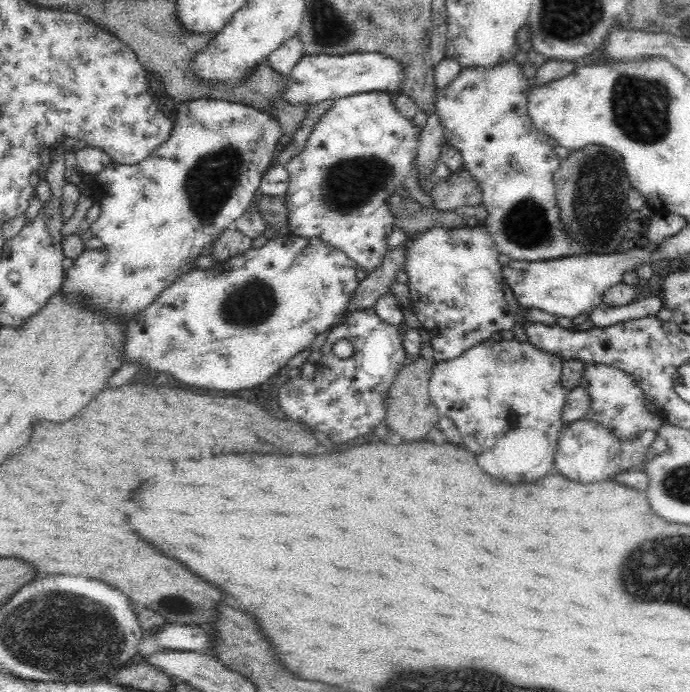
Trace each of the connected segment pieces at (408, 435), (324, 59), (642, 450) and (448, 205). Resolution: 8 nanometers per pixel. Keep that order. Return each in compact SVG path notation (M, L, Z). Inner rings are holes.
M420 356L417 359L408 360L403 369L387 390L385 420L390 432L400 434L406 442L414 442L414 440L425 438L426 434L437 426L440 417L429 395L429 382L433 374L433 365Z
M363 51L349 55L310 54L302 58L293 66L285 90L273 104L283 106L318 104L324 100L339 101L340 98L352 94L366 92L398 92L400 82L404 78L402 66L392 57L373 51Z
M584 418L567 423L559 434L553 457L554 471L582 484L614 480L623 472L639 470L653 456L652 443L656 434L654 430L642 430L630 440L620 440L595 420Z
M464 168L452 173L445 181L436 181L429 192L433 207L452 215L461 206L476 206L483 194L474 177Z

